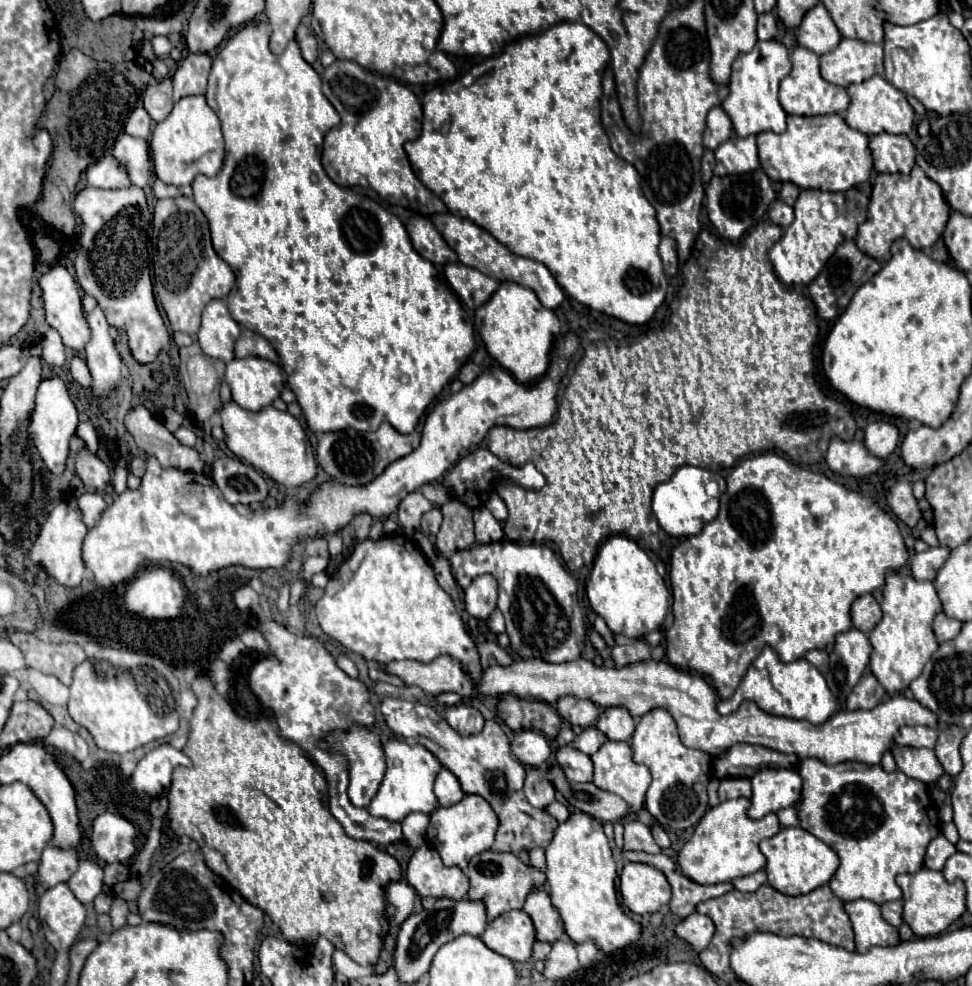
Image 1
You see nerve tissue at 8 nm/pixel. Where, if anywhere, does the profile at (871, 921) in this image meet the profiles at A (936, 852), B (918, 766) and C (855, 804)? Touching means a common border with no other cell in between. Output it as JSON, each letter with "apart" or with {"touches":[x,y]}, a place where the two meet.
{"A":"apart","B":"apart","C":{"touches":[865,899]}}

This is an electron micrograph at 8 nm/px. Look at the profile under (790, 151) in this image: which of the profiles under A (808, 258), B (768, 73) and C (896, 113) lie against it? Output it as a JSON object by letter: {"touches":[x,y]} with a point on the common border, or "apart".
{"A":{"touches":[829,191]},"B":{"touches":[774,131]},"C":{"touches":[853,128]}}

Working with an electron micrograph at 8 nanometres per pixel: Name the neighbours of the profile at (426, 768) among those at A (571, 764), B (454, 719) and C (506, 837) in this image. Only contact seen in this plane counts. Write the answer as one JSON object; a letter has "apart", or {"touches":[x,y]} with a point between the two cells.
{"A":"apart","B":"apart","C":{"touches":[429,751]}}

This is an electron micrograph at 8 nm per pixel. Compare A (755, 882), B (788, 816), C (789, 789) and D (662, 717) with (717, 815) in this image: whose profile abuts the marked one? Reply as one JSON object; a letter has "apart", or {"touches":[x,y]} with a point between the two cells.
{"A":{"touches":[748,874]},"B":{"touches":[778,821]},"C":{"touches":[759,818]},"D":{"touches":[700,819]}}

